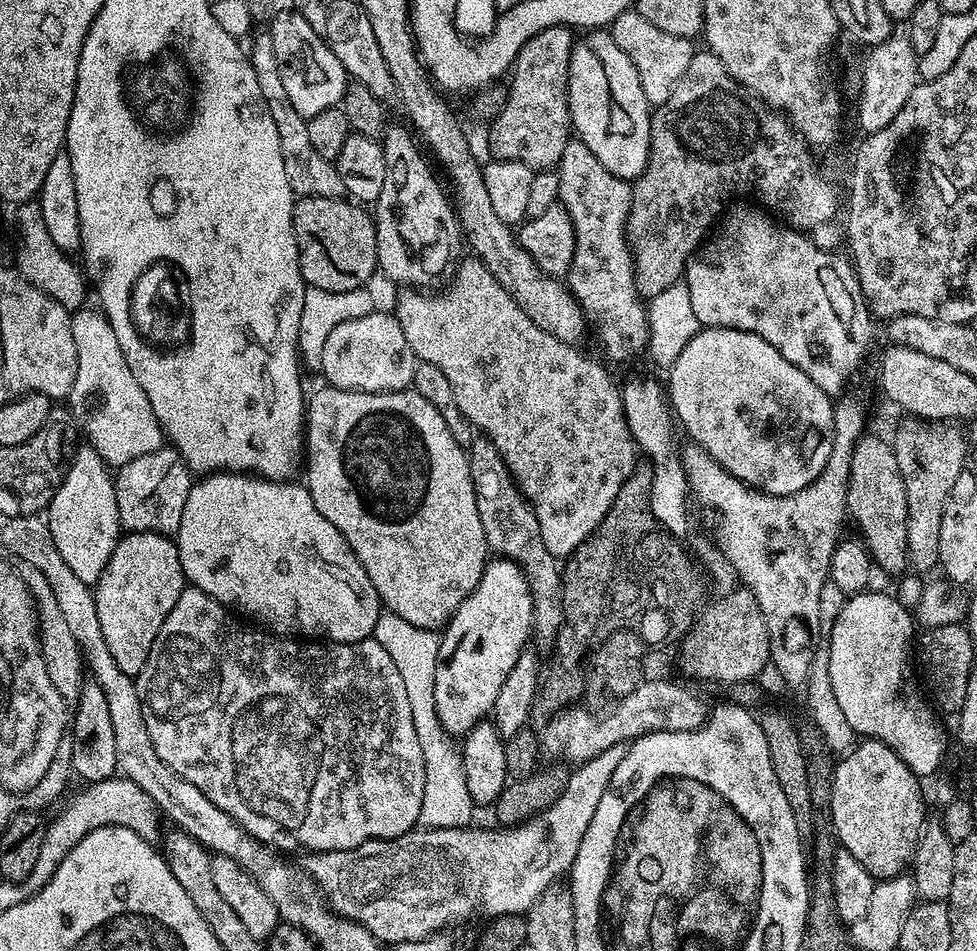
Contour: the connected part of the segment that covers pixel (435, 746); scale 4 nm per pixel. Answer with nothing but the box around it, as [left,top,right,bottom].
[372,610,474,828]

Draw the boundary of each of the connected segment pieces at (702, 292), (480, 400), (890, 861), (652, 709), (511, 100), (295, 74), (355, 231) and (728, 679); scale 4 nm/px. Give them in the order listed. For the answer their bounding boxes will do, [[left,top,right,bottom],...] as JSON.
[[686,200,874,397],[394,258,638,558],[832,738,926,881],[539,678,710,766],[488,24,574,170],[270,10,350,117],[292,197,377,292],[681,586,770,686]]

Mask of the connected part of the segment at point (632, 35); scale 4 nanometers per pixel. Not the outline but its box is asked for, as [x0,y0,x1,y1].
[610,10,694,106]

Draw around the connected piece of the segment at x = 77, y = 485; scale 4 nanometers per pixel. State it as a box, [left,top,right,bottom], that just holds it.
[46,446,122,585]

